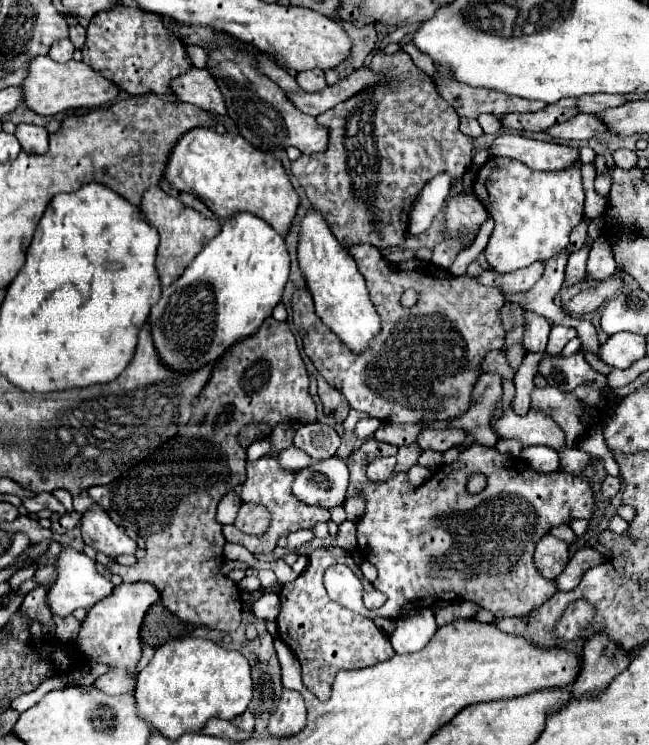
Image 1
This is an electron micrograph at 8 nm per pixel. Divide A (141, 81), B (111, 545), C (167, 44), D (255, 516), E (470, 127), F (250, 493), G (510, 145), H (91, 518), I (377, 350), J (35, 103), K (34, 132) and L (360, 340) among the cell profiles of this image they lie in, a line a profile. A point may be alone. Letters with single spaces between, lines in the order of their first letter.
A C
B H
D
E
F
G
I
J
K
L

